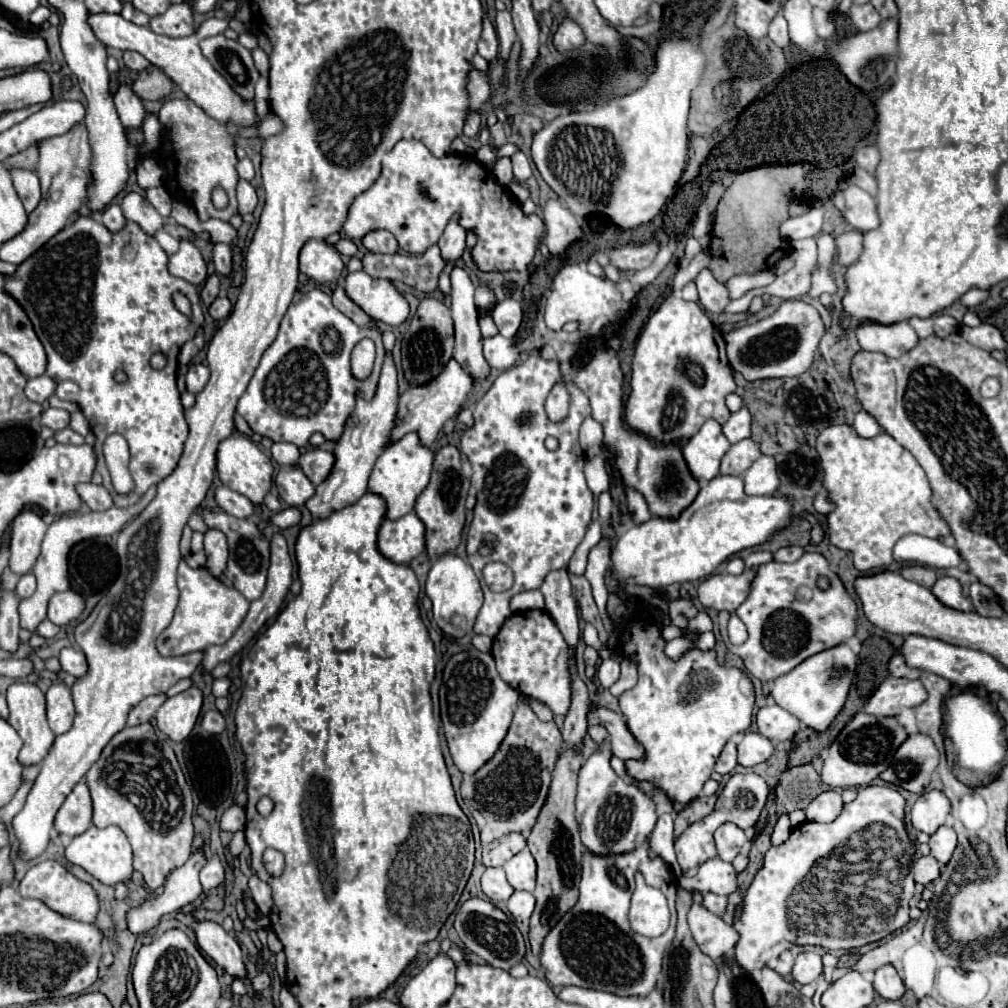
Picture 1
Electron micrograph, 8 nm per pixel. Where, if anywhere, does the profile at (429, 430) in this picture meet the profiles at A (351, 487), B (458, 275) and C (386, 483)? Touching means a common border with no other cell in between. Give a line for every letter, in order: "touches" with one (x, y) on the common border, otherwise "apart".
A: touches (396, 418)
B: touches (465, 370)
C: touches (418, 437)

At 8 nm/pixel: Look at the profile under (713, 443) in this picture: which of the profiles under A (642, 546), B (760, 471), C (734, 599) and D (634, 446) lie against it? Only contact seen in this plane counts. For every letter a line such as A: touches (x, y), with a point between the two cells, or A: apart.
A: touches (710, 479)
B: apart
C: apart
D: touches (688, 466)

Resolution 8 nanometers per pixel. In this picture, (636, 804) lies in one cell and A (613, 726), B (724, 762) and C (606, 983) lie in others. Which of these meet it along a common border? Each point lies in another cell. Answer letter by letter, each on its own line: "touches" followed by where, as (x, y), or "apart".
A: touches (611, 747)
B: apart
C: touches (615, 854)

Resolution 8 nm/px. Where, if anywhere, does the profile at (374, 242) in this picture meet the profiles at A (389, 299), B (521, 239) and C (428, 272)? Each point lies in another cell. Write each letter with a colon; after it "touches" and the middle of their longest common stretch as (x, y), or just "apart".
A: apart
B: touches (383, 229)
C: touches (381, 253)

